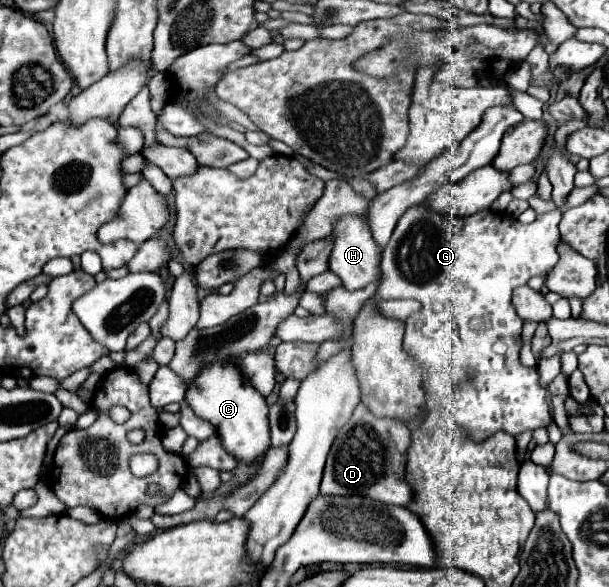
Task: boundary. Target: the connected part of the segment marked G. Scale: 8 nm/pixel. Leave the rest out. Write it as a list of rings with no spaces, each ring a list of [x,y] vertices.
[[[421,202],[399,218],[391,240],[383,250],[379,298],[411,298],[421,304],[421,310],[411,314],[405,322],[405,348],[423,366],[421,388],[427,380],[433,408],[451,412],[457,424],[465,426],[469,436],[477,442],[499,430],[517,436],[525,430],[537,430],[553,422],[547,390],[539,384],[537,368],[527,368],[519,360],[523,320],[511,304],[511,294],[517,286],[527,284],[533,276],[547,274],[559,262],[559,222],[559,210],[537,216],[533,224],[521,224],[517,218],[493,210],[481,210],[471,216],[453,216],[437,212]]]

